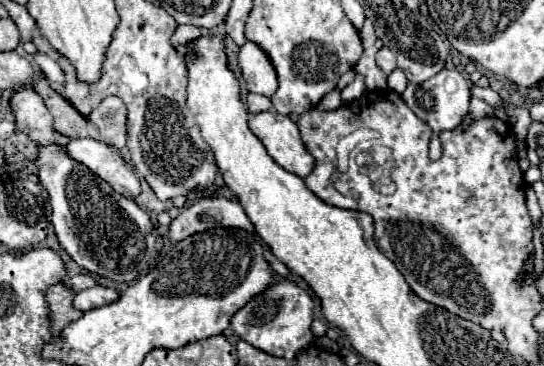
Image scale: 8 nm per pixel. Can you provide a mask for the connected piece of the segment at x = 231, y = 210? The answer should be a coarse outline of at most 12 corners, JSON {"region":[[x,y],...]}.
{"region":[[213,196],[183,208],[169,226],[175,244],[207,228],[253,224],[239,202]]}

